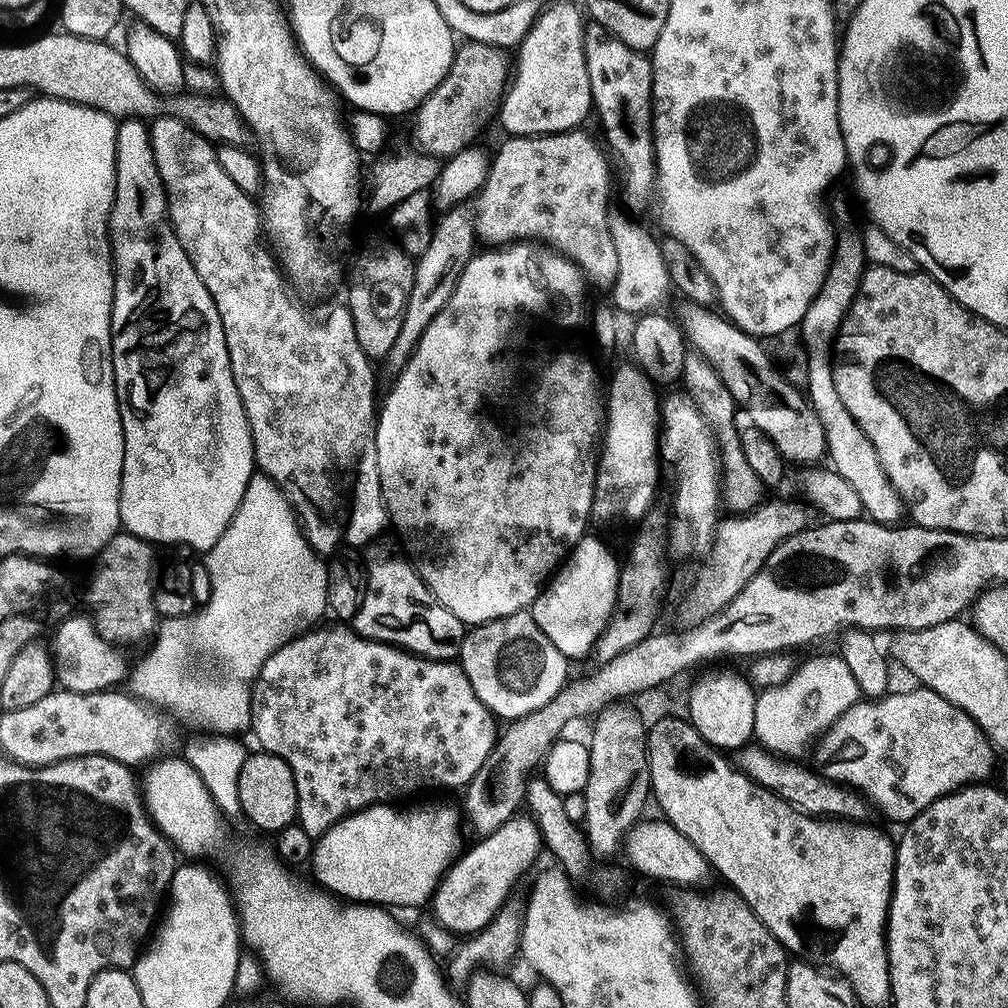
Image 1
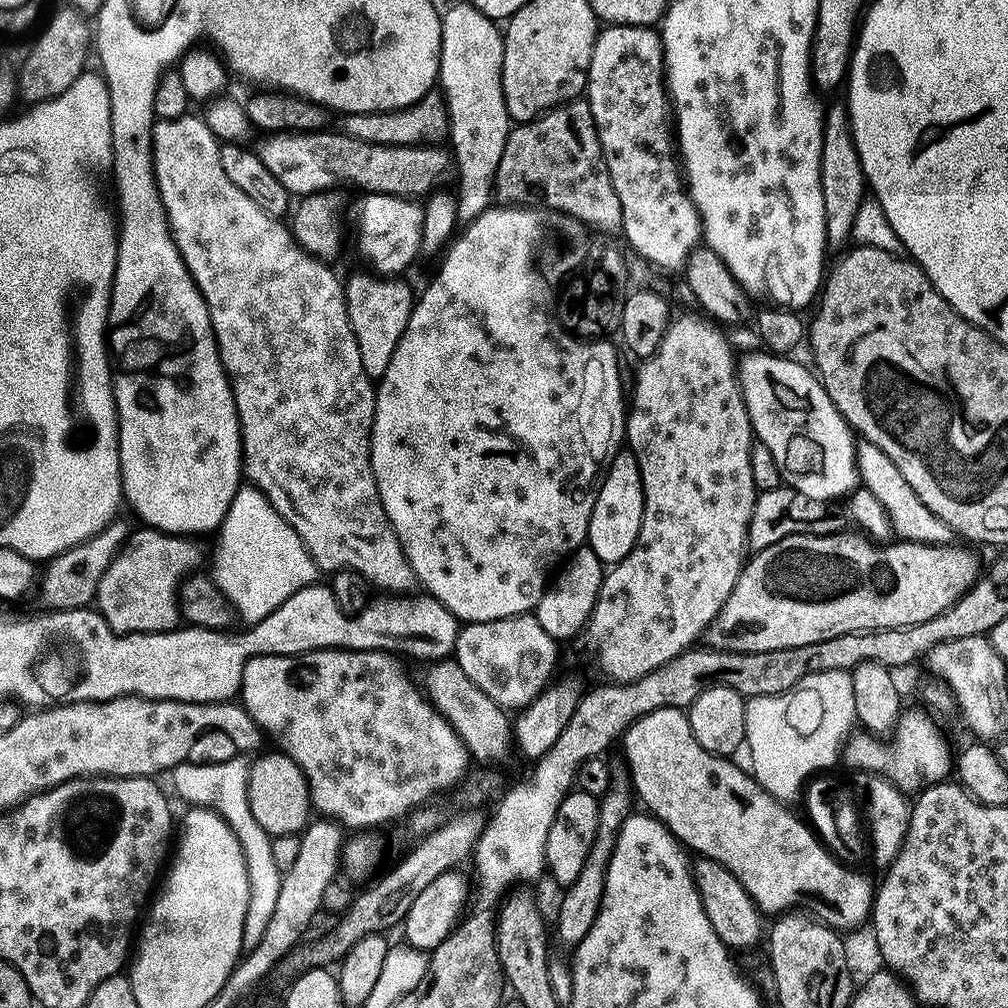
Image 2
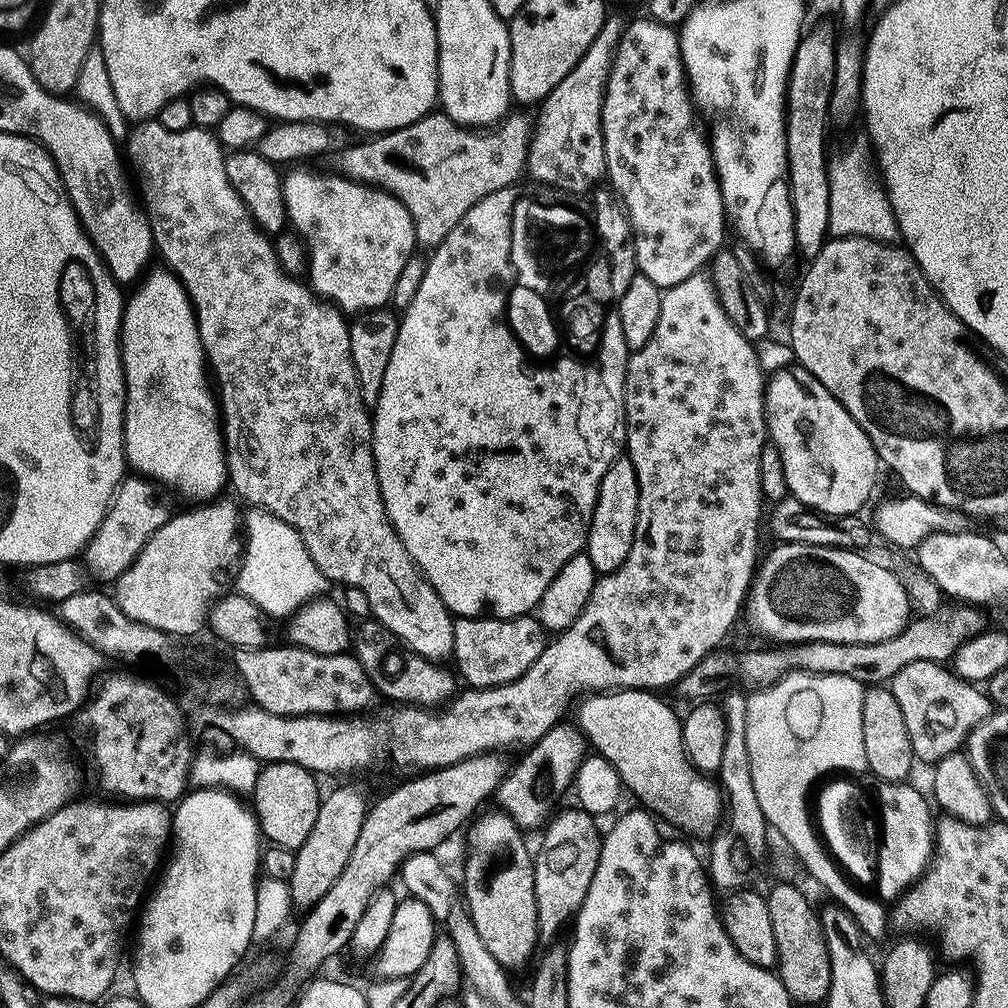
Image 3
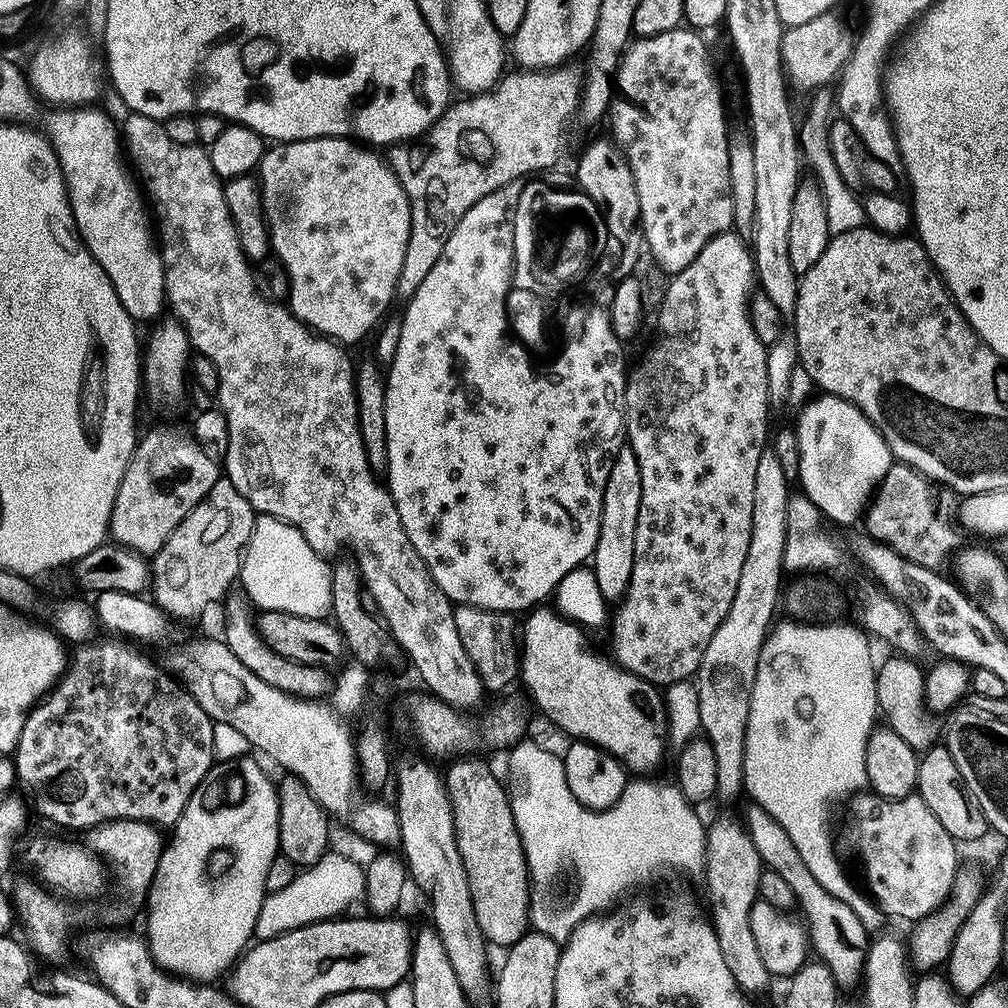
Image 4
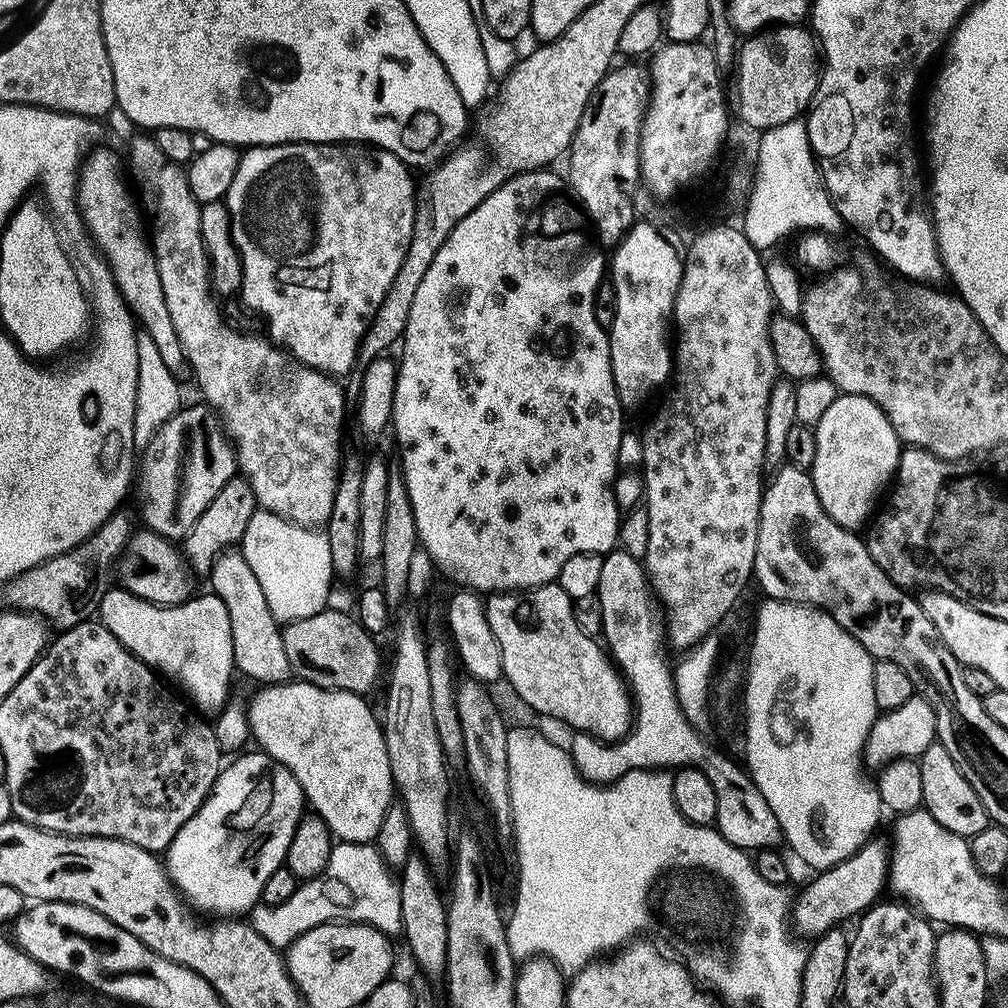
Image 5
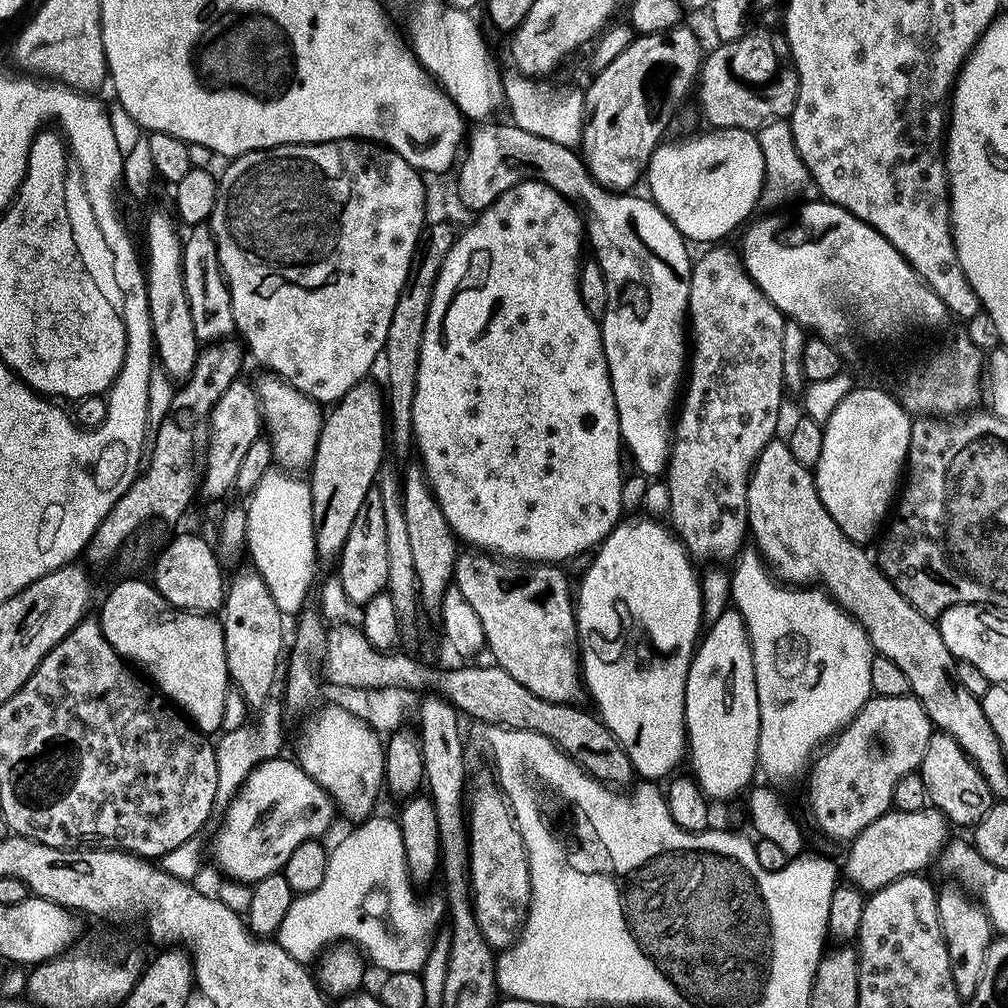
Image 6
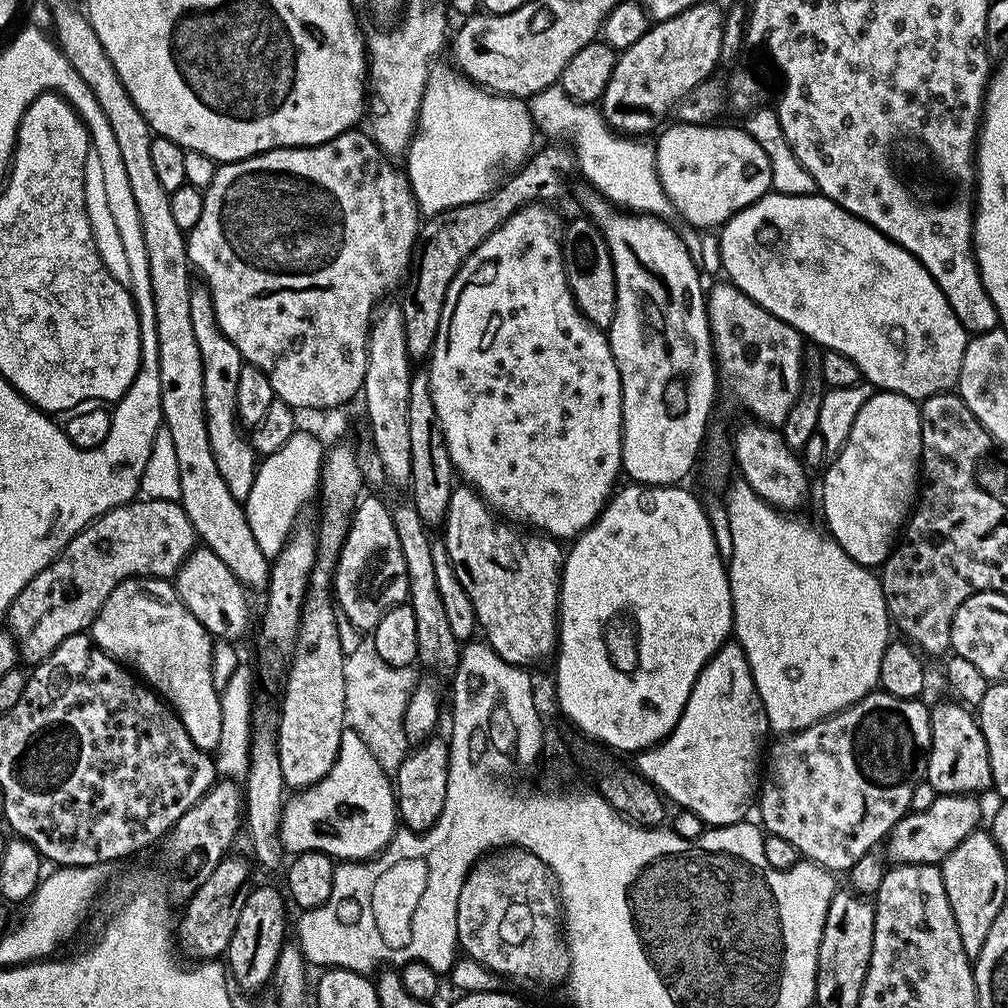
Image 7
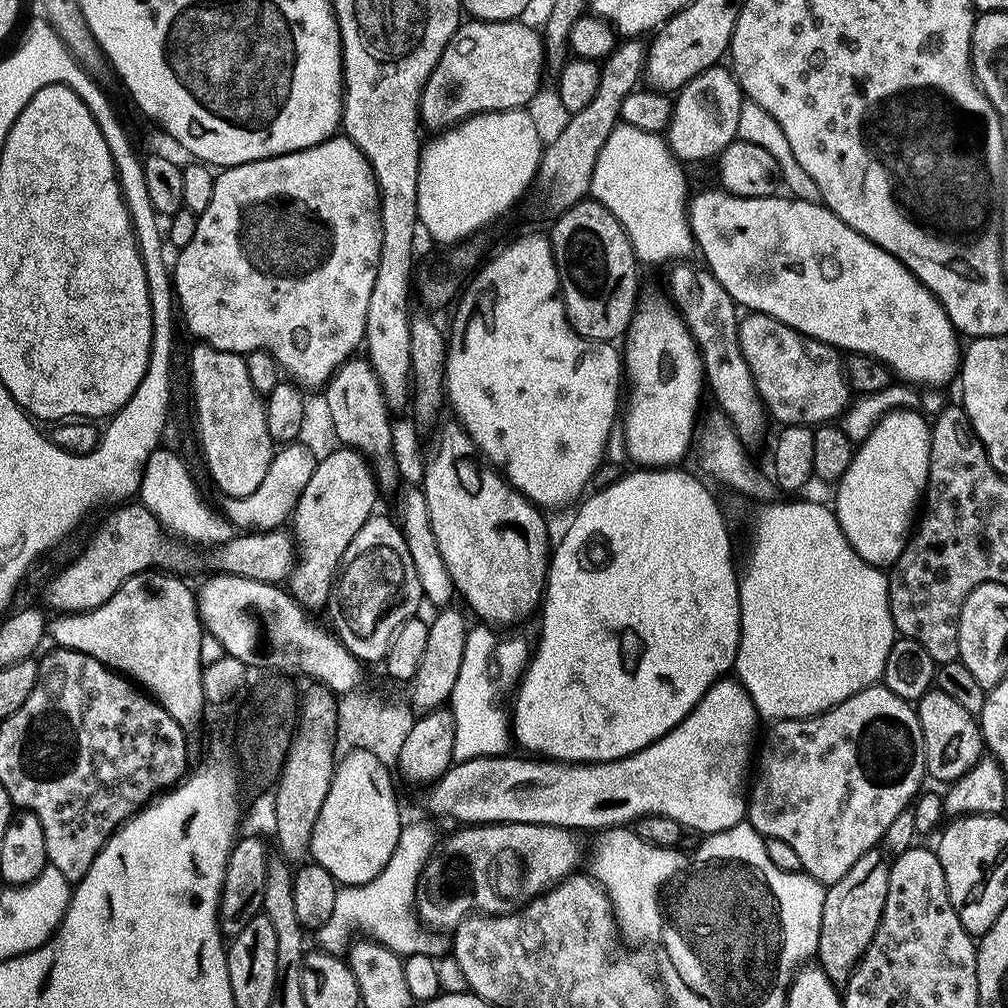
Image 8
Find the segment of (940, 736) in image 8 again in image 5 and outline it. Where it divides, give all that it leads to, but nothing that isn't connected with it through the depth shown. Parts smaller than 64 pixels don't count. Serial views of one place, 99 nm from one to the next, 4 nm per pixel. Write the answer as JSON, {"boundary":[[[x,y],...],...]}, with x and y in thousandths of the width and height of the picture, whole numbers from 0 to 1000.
{"boundary":[[[926,736],[918,746],[911,751],[911,757],[915,768],[915,792],[916,803],[925,809],[938,823],[957,831],[963,831],[974,827],[974,823],[982,820],[982,814],[978,808],[978,800],[970,788],[966,788],[966,780],[958,776],[958,768],[950,764],[950,756],[942,752],[938,740],[932,736]]]}

